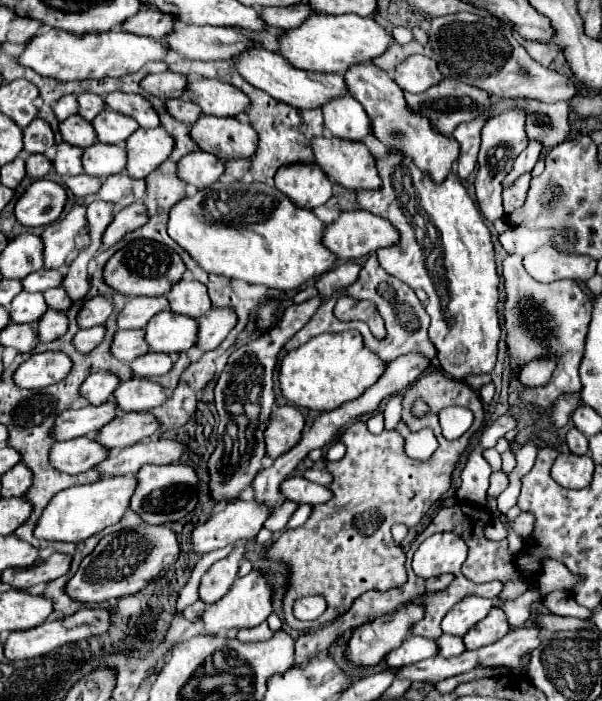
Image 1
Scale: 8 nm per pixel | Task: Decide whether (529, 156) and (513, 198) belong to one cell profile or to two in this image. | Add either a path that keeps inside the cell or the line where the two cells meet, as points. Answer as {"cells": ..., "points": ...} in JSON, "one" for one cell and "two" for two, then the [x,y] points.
{"cells":"two","points":[[503,187],[509,187],[509,185],[513,183],[513,181],[519,179],[521,175],[525,174],[527,171],[531,171]]}

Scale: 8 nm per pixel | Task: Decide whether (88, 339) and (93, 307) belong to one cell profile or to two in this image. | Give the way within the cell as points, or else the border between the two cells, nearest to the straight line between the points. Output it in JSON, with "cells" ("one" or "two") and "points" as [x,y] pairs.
{"cells":"two","points":[[79,329],[90,329],[94,326],[105,325]]}

